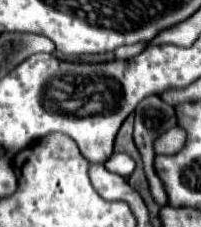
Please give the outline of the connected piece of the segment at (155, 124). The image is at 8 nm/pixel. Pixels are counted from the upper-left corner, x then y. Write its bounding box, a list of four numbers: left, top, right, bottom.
[133,96,177,206]

